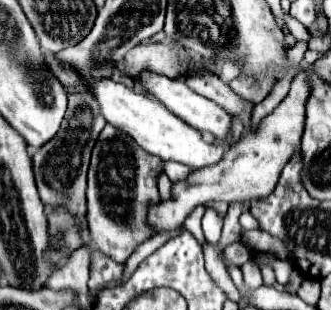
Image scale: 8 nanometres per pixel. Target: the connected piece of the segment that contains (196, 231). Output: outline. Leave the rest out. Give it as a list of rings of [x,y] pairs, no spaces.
[[[200,205],[200,207],[196,207],[196,209],[192,211],[192,215],[186,219],[186,229],[196,237],[196,241],[198,241],[200,245],[206,245],[204,233],[202,233],[202,229],[200,229],[200,219],[202,219],[204,211],[206,211],[206,207]]]

